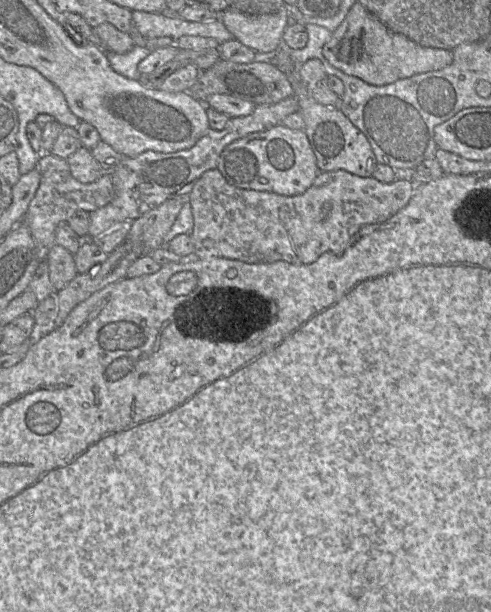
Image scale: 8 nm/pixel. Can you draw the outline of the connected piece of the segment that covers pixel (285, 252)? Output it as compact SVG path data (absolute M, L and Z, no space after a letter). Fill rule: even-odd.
M218 169L206 171L189 190L186 200L193 213L190 233L194 258L227 258L247 263L288 262L311 264L322 254L342 254L357 232L365 225L382 223L403 209L410 201L415 185L408 180L383 183L371 177L360 177L345 170L319 172L313 184L302 194L284 196L230 185Z

